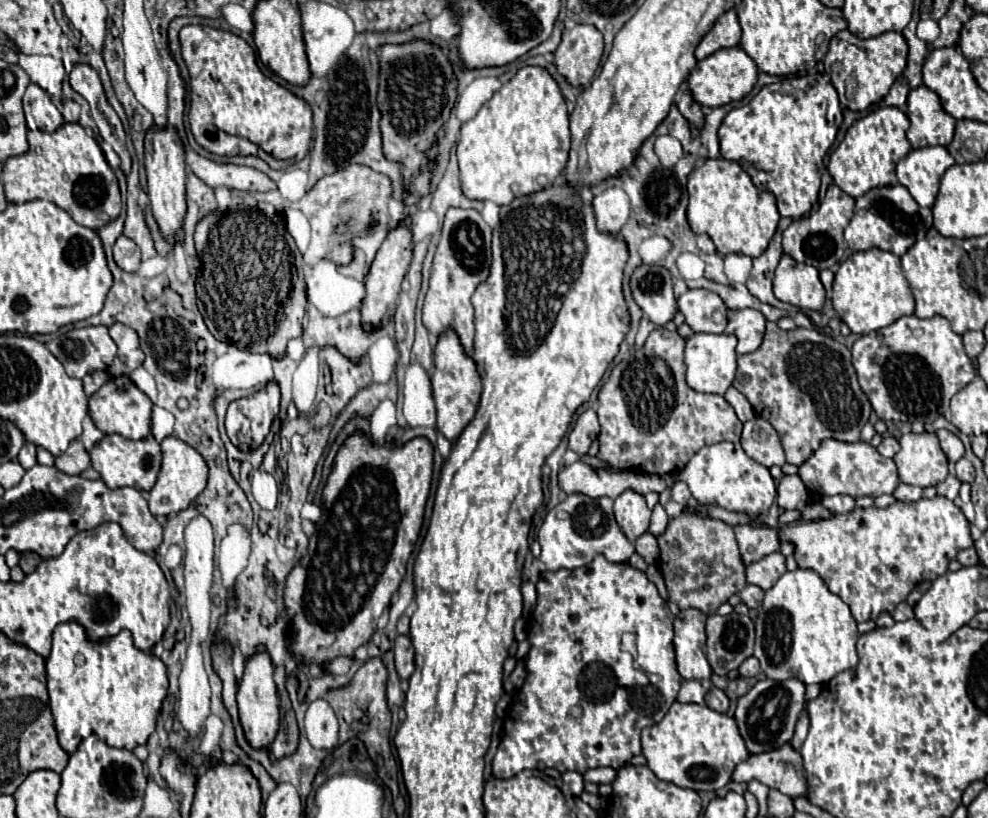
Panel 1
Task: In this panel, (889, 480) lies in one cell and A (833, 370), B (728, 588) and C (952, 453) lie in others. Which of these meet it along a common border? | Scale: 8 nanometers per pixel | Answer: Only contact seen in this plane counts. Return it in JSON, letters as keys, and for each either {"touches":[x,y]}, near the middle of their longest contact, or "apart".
{"A":{"touches":[828,438]},"B":"apart","C":"apart"}

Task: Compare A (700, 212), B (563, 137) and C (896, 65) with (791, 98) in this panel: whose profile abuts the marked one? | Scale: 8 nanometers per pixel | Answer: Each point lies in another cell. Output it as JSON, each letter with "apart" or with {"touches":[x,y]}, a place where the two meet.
{"A":{"touches":[753,182]},"B":"apart","C":{"touches":[835,89]}}

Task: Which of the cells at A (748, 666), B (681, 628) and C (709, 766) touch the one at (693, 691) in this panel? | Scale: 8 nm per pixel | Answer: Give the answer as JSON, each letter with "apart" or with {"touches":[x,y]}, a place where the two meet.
{"A":"apart","B":{"touches":[695,679]},"C":{"touches":[689,702]}}

